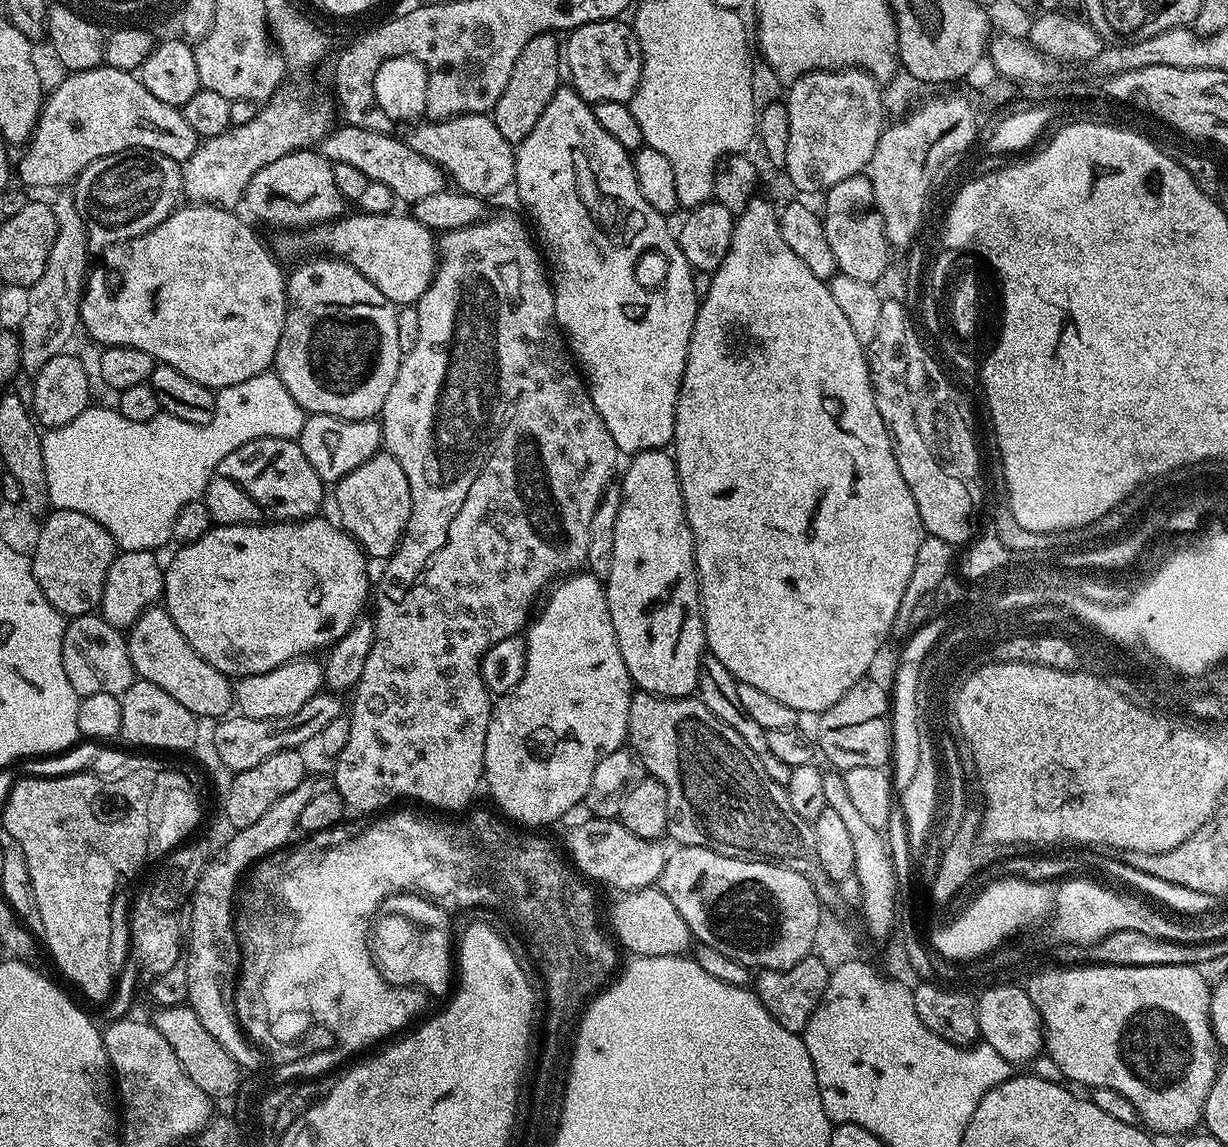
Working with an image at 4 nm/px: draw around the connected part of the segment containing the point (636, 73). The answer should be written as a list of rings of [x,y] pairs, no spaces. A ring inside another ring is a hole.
[[[623,19],[599,20],[572,29],[562,48],[562,60],[570,87],[590,106],[628,104],[636,92],[642,74],[640,43]]]

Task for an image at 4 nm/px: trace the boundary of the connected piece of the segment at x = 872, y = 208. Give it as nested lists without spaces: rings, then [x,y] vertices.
[[[867,175],[842,178],[842,182],[823,193],[822,199],[826,242],[830,242],[830,250],[834,253],[837,273],[846,278],[879,285],[884,271],[888,268],[890,245],[884,233],[882,214],[876,208],[874,190]]]

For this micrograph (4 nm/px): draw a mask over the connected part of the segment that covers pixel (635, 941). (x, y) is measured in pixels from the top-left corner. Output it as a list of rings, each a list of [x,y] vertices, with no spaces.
[[[659,886],[636,888],[632,892],[623,893],[619,898],[621,900],[612,908],[610,932],[623,951],[625,948],[626,951],[632,952],[628,954],[633,957],[683,956],[693,947],[694,937],[690,926],[686,926],[686,918],[678,914],[674,902],[666,898]]]

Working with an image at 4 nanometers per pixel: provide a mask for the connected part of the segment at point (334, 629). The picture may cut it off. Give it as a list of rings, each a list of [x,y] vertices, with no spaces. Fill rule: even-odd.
[[[317,514],[308,517],[307,520],[290,520],[274,524],[221,524],[214,526],[202,538],[194,542],[177,547],[176,557],[167,561],[164,568],[164,594],[162,597],[163,607],[167,608],[172,620],[182,630],[184,637],[214,666],[214,670],[224,673],[229,678],[253,676],[254,674],[266,674],[278,666],[282,666],[288,660],[297,660],[300,656],[315,653],[315,648],[321,650],[341,640],[350,629],[361,619],[364,603],[370,600],[370,584],[368,588],[368,564],[366,553],[353,536],[349,536],[343,528],[323,520],[323,515]]]

